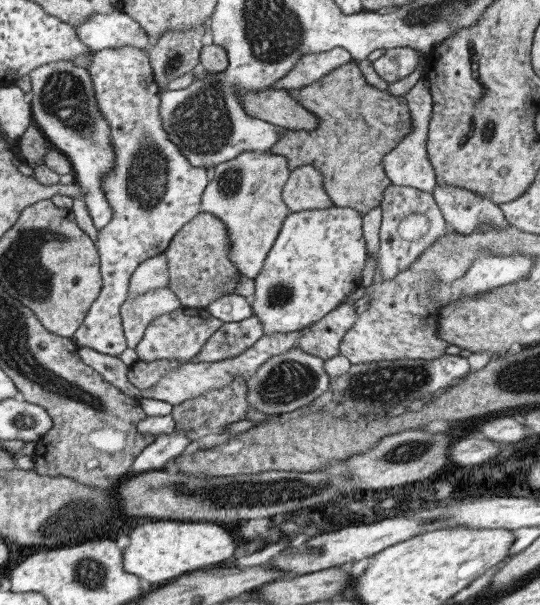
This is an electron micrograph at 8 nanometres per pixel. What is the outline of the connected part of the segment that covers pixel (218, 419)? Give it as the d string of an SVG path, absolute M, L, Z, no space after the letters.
M237 377L232 379L232 382L225 387L220 387L219 389L212 389L201 396L197 396L191 400L185 400L178 405L172 406L171 415L175 422L175 430L181 430L185 437L188 437L187 447L184 449L184 455L189 455L195 453L197 450L203 449L203 447L211 448L216 440L221 442L221 439L228 438L229 435L222 432L225 425L229 423L235 423L244 419L245 413L247 413L252 407L247 405L246 402L246 385L244 384L245 379L243 377Z

